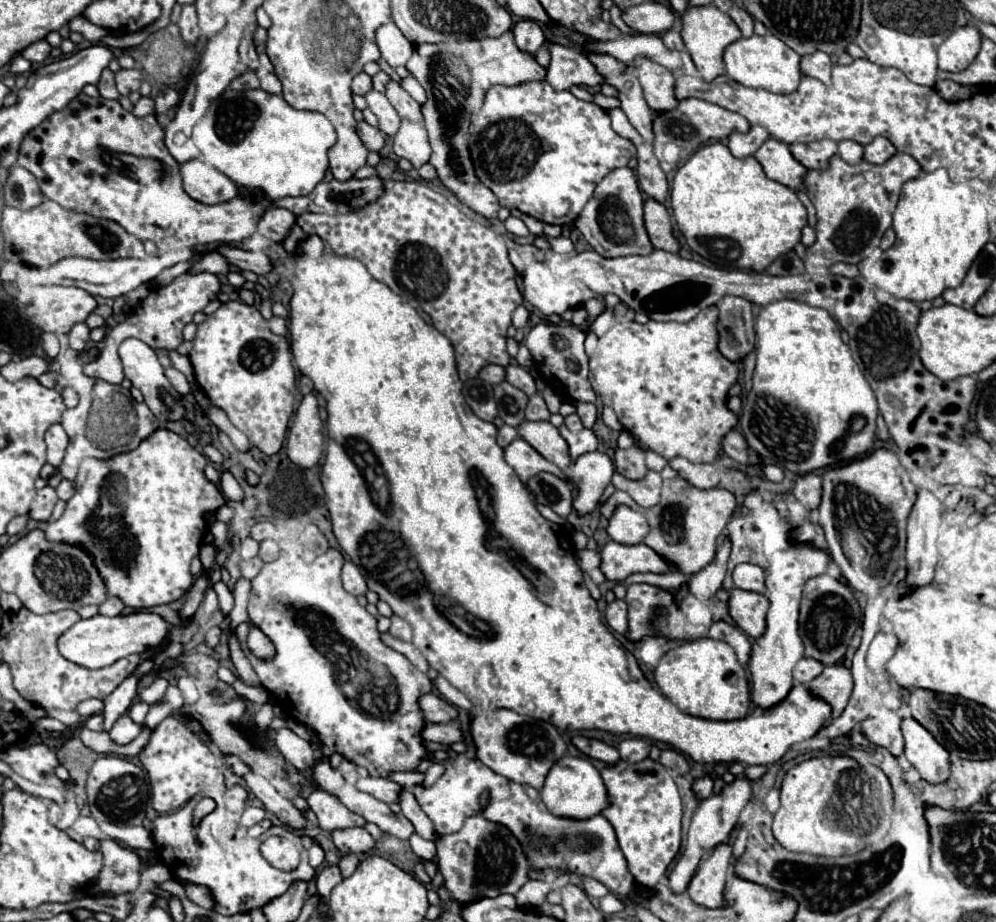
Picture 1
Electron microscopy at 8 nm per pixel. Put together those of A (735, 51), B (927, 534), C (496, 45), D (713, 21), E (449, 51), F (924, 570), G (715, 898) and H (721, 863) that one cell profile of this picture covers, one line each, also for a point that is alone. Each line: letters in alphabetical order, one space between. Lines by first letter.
A
B F
C E
D
G H

